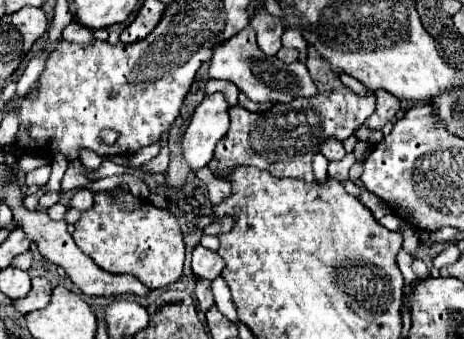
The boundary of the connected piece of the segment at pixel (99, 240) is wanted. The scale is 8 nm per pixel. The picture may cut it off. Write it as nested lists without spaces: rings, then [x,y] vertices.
[[[96,191],[94,205],[82,211],[74,225],[74,241],[84,255],[110,273],[132,273],[150,289],[168,287],[182,275],[184,239],[172,211],[154,207],[148,199],[138,199],[130,191]]]

